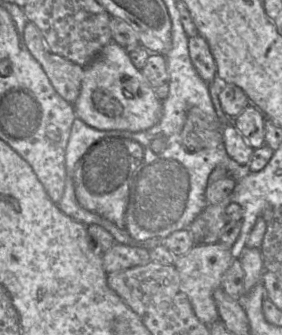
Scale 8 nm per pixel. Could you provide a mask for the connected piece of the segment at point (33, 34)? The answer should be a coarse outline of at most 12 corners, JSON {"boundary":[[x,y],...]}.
{"boundary":[[32,22],[24,42],[56,92],[74,104],[85,67],[51,53]]}

